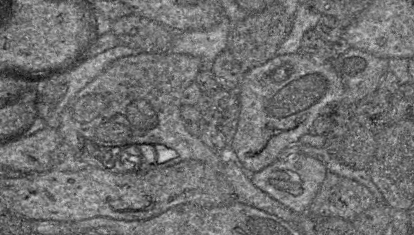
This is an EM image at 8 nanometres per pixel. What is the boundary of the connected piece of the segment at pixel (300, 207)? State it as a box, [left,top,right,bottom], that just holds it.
[249,153,328,214]

